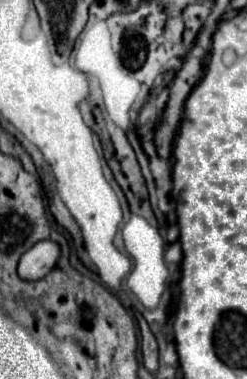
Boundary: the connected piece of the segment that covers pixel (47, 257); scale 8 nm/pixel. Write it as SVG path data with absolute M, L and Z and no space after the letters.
M39 241L21 255L19 277L27 281L37 281L55 267L57 259L59 259L59 245L53 241Z

